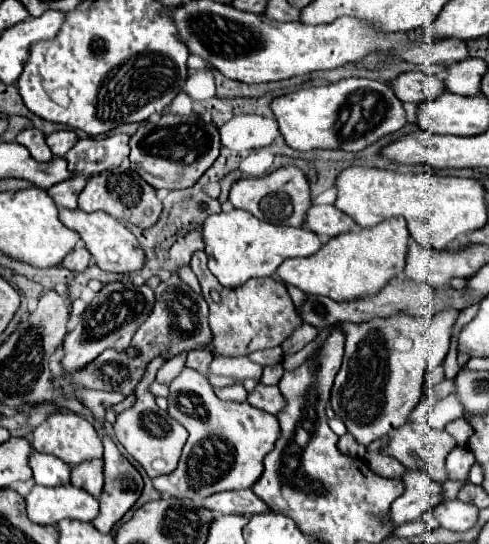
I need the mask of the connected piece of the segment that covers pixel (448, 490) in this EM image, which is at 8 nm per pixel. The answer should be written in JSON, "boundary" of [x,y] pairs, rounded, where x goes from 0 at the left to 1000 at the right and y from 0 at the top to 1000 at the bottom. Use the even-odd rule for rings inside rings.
{"boundary":[[[910,882],[910,886],[906,886],[906,923],[930,919],[930,915],[935,915],[935,904],[939,904],[939,897],[943,897],[947,890],[951,890],[951,886],[922,886],[922,882]]]}

